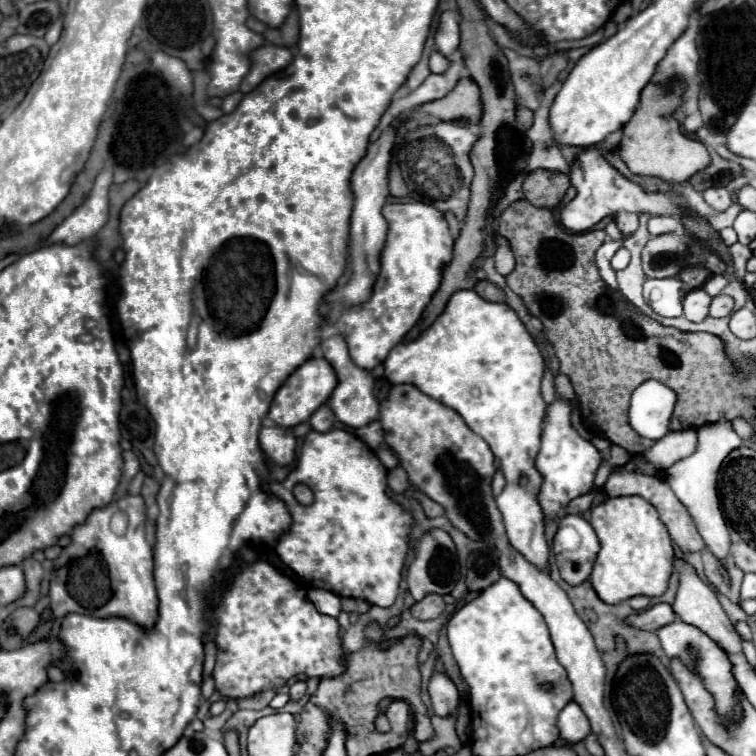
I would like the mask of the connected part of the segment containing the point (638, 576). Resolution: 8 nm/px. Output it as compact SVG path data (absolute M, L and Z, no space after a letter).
M643 497L607 499L591 509L591 525L599 537L601 551L589 581L601 601L615 605L635 595L659 597L665 593L673 573L675 549L657 509L649 501Z

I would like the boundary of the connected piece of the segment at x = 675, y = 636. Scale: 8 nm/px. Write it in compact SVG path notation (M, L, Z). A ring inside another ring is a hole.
M673 621L673 623L665 625L665 627L661 627L657 631L657 635L659 635L661 645L663 645L663 649L665 649L665 653L669 657L679 657L689 669L697 671L703 677L707 689L715 697L715 711L725 721L737 721L739 715L735 713L735 701L733 701L733 695L737 691L737 681L731 675L731 663L729 663L729 657L725 655L725 651L721 651L717 647L717 643L711 641L703 631L699 631L693 625L683 623L683 621Z

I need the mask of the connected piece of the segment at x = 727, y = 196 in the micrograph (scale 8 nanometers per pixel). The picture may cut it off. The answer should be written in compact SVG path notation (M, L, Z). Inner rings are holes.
M709 187L703 191L703 199L715 209L715 211L725 211L733 201L731 193L725 187Z

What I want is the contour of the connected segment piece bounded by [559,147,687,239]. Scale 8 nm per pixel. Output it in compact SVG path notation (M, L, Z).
M585 147L577 159L571 163L569 169L569 181L577 191L577 197L567 203L561 209L561 223L569 231L587 231L595 223L599 223L603 217L613 215L617 227L623 233L623 239L633 235L639 227L639 215L651 213L651 215L683 215L687 211L687 205L673 199L673 195L663 191L647 191L645 187L637 185L635 181L621 175L597 147Z

